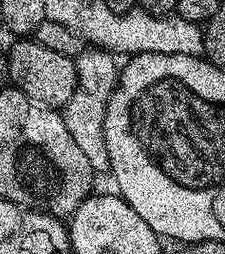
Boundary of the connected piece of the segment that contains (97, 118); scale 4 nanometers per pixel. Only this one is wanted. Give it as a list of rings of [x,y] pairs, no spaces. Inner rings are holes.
[[[83,49],[74,56],[77,77],[75,92],[61,109],[61,114],[65,121],[65,129],[69,129],[69,137],[73,137],[73,142],[80,147],[81,153],[85,153],[85,161],[89,161],[91,170],[102,173],[103,170],[106,172],[111,165],[111,154],[107,152],[103,136],[105,109],[108,101],[111,100],[112,93],[115,92],[121,67],[112,52],[102,49],[87,50],[91,51]]]

